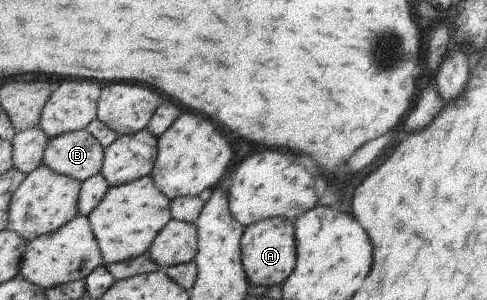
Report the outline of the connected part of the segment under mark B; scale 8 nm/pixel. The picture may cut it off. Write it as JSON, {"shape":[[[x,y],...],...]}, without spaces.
{"shape":[[[87,129],[65,133],[49,141],[44,164],[57,173],[84,182],[102,173],[104,148]]]}

